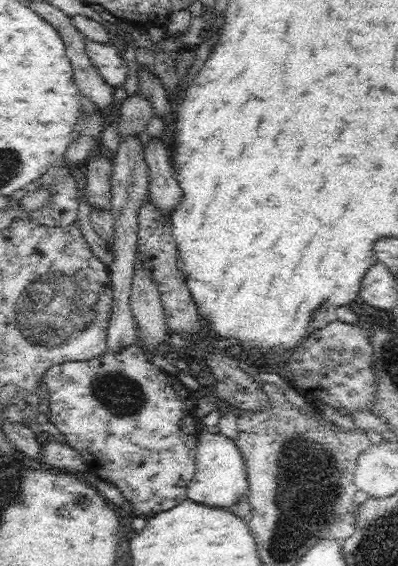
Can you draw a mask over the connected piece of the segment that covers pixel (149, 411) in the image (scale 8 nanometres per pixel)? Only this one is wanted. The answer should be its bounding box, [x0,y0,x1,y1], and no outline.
[42,345,198,518]

